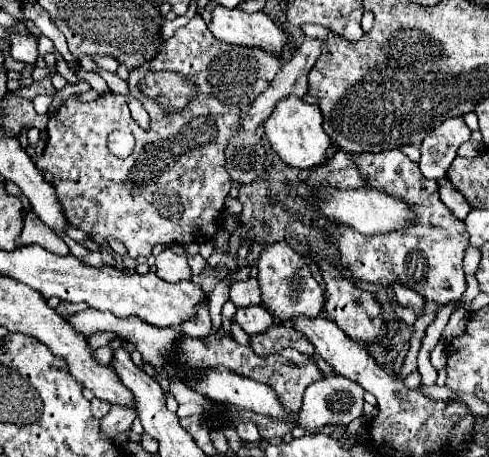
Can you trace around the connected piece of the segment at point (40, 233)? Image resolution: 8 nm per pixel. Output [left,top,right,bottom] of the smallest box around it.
[20,211,68,255]

